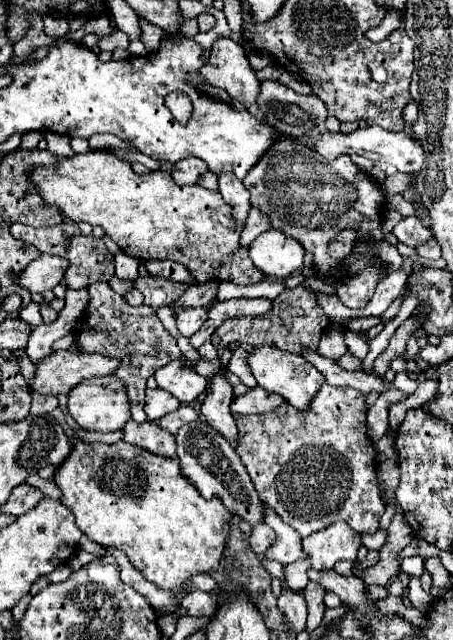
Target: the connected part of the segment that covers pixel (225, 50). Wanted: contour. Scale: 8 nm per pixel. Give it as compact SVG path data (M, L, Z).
M218 37L212 45L210 61L200 69L200 73L210 85L228 91L234 101L244 103L248 113L264 121L264 115L256 105L260 81L250 69L242 45L234 43L230 37Z

